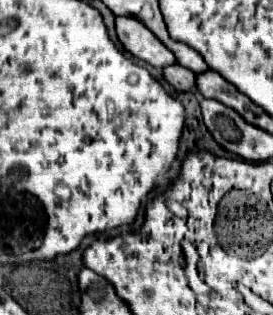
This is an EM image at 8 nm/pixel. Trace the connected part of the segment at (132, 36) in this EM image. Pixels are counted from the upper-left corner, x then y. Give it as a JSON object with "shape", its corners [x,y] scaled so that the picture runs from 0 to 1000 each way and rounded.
{"shape":[[[429,51],[421,95],[451,152],[480,165],[495,184],[546,197],[568,216],[604,216],[641,203],[634,165],[612,159],[604,140],[568,108],[553,108],[553,95],[531,89],[502,57]]]}

